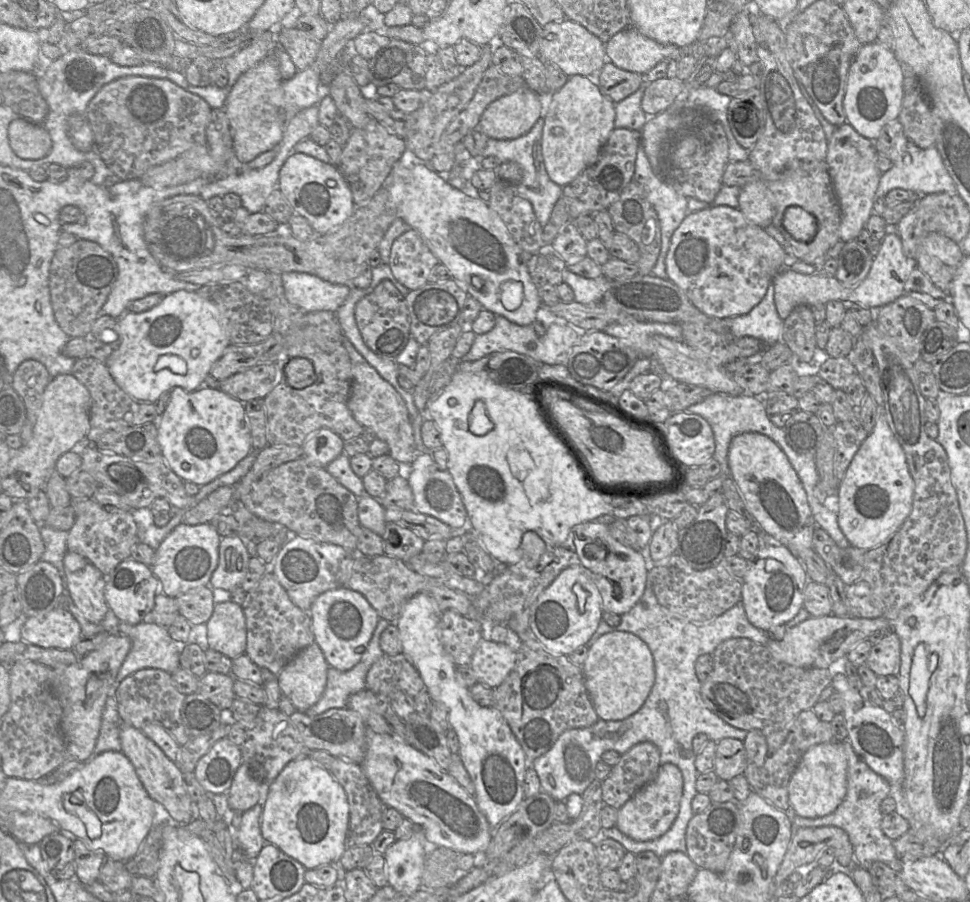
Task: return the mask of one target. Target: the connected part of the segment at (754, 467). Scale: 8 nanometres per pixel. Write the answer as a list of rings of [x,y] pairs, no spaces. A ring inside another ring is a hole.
[[[744,432],[731,440],[728,463],[729,474],[745,500],[752,528],[755,521],[767,535],[785,545],[797,558],[812,549],[817,525],[801,480],[782,448],[764,434]]]

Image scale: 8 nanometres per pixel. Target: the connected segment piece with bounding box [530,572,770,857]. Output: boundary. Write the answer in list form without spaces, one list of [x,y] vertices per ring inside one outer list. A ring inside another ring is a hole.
[[[649,572],[643,596],[629,612],[621,615],[620,624],[615,628],[615,630],[626,631],[637,635],[648,645],[652,652],[655,665],[655,681],[646,701],[637,712],[623,720],[611,721],[598,719],[597,722],[590,727],[575,728],[565,731],[559,736],[555,744],[548,752],[536,758],[530,764],[533,766],[540,778],[541,790],[549,794],[557,802],[561,802],[565,801],[566,798],[572,793],[582,795],[586,788],[594,780],[596,780],[595,768],[605,751],[615,750],[622,755],[640,742],[653,743],[660,751],[661,764],[674,764],[682,773],[683,792],[676,819],[666,833],[654,840],[636,841],[623,834],[616,826],[613,826],[612,828],[601,827],[597,839],[614,839],[623,845],[626,852],[631,852],[635,855],[643,851],[652,851],[660,857],[676,851],[686,853],[686,829],[691,817],[693,816],[691,804],[695,794],[697,793],[696,779],[699,774],[695,767],[696,756],[693,753],[692,741],[694,736],[699,733],[704,733],[708,739],[715,742],[718,742],[723,738],[736,738],[744,742],[747,735],[747,731],[727,724],[707,708],[701,696],[702,684],[698,680],[695,672],[696,660],[701,655],[712,654],[719,644],[731,638],[748,638],[756,643],[766,645],[766,643],[770,640],[769,631],[757,628],[751,624],[746,616],[744,605],[741,600],[722,615],[708,621],[688,622],[676,618],[659,604],[651,585]]]

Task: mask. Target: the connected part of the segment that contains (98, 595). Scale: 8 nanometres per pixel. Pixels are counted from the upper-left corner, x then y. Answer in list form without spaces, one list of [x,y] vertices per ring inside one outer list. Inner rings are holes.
[[[67,551],[63,563],[74,604],[89,622],[101,623],[109,609],[105,598],[105,575],[76,552]]]

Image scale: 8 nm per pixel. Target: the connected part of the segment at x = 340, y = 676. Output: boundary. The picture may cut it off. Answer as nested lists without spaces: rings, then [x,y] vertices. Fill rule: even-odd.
[[[379,618],[362,659],[352,669],[339,671],[332,667],[328,668],[325,690],[320,700],[305,712],[308,716],[316,716],[331,708],[346,707],[351,695],[365,690],[368,670],[384,654],[380,646],[380,636],[388,625],[388,621]]]

